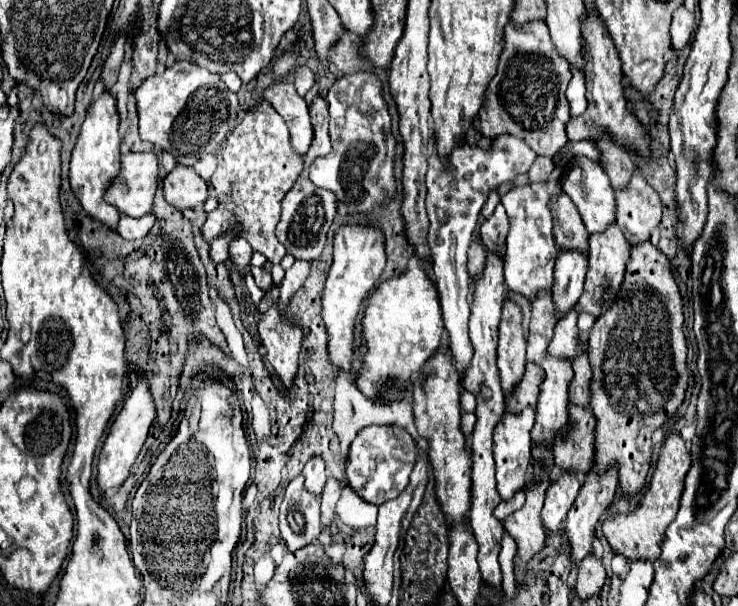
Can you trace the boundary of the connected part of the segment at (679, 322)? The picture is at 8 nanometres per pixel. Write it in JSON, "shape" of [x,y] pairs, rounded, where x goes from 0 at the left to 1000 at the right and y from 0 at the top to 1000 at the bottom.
{"shape":[[[881,398],[859,404],[856,424],[848,441],[848,457],[840,474],[840,487],[832,503],[818,513],[805,540],[799,543],[799,602],[805,612],[802,622],[802,662],[799,675],[808,688],[808,781],[816,781],[821,767],[835,767],[837,777],[837,814],[856,823],[873,804],[881,751],[883,751],[883,715],[908,691],[916,675],[924,668],[930,639],[932,639],[932,609],[930,609],[930,559],[927,559],[927,517],[924,517],[924,487],[911,457],[908,427],[892,414]]]}

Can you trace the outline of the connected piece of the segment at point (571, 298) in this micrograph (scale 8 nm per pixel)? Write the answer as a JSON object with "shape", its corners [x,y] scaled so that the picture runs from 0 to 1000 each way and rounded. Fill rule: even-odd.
{"shape":[[[759,414],[751,444],[751,470],[748,470],[748,497],[753,510],[753,526],[764,523],[770,510],[783,500],[789,487],[791,454],[797,447],[797,427],[786,414]]]}

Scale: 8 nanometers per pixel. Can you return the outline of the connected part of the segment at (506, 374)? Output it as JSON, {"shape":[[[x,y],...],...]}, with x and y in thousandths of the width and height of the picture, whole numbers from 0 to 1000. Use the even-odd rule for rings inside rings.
{"shape":[[[686,493],[678,530],[678,563],[675,563],[675,609],[680,625],[680,645],[686,655],[696,649],[713,609],[713,559],[707,553],[705,530],[707,520],[702,503]]]}

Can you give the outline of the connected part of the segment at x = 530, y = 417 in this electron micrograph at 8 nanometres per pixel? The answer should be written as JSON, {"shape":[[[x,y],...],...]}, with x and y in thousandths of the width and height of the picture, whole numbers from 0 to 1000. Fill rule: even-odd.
{"shape":[[[710,675],[702,685],[683,682],[680,695],[672,701],[669,715],[669,757],[672,757],[672,794],[675,814],[683,827],[691,827],[699,810],[710,807],[713,800],[713,774],[718,767],[721,738],[718,738],[718,711],[724,705],[724,678]]]}

